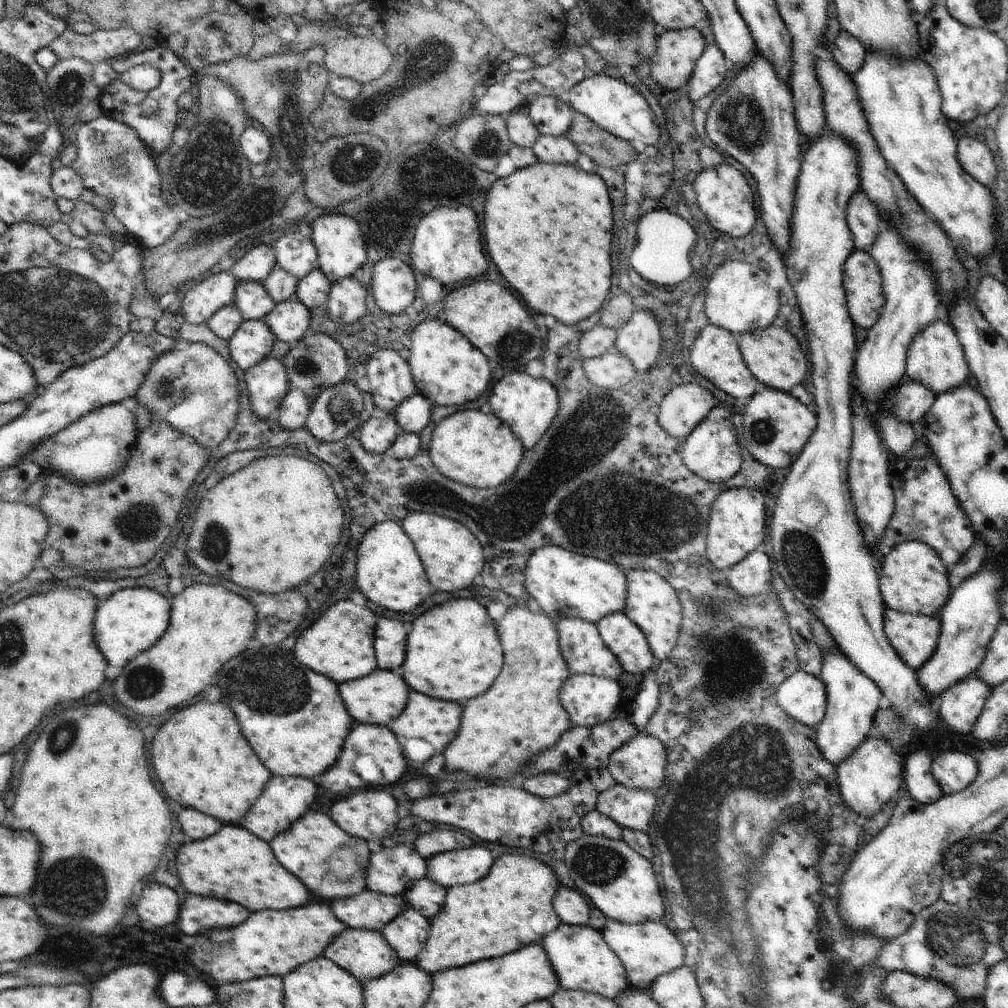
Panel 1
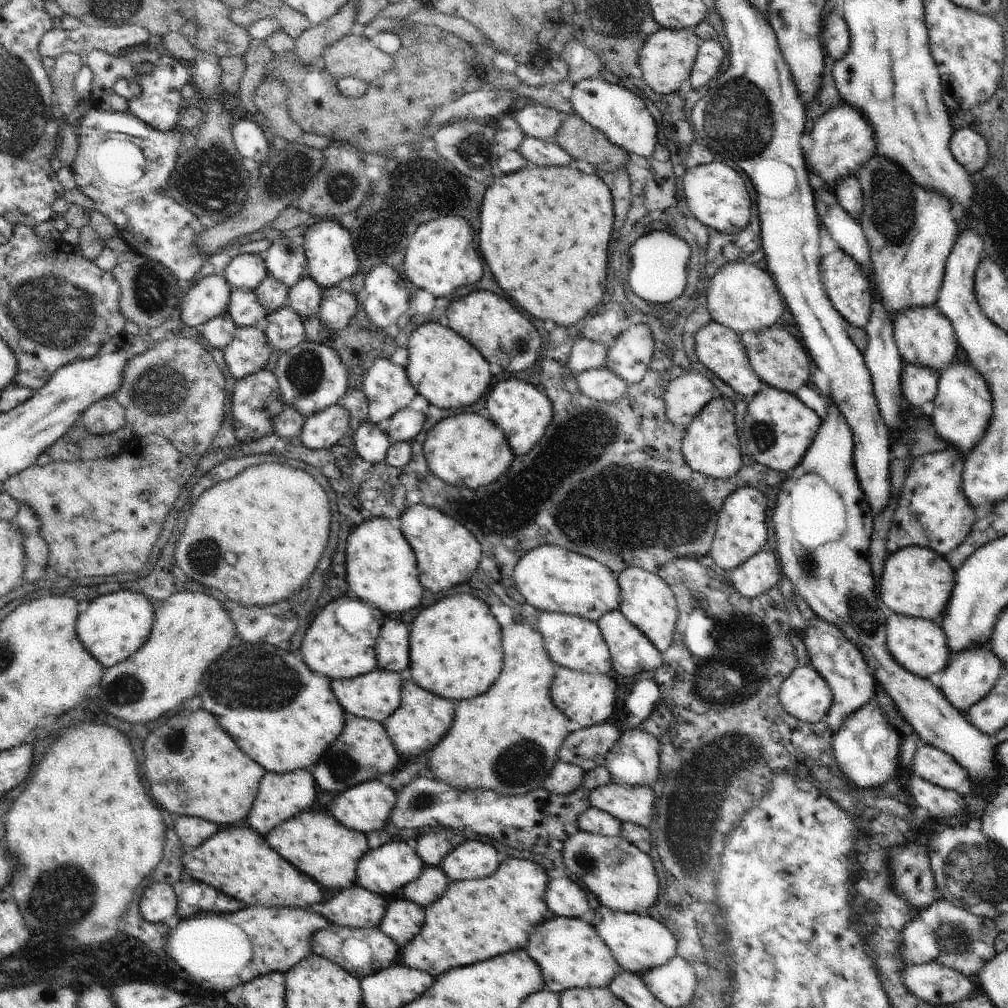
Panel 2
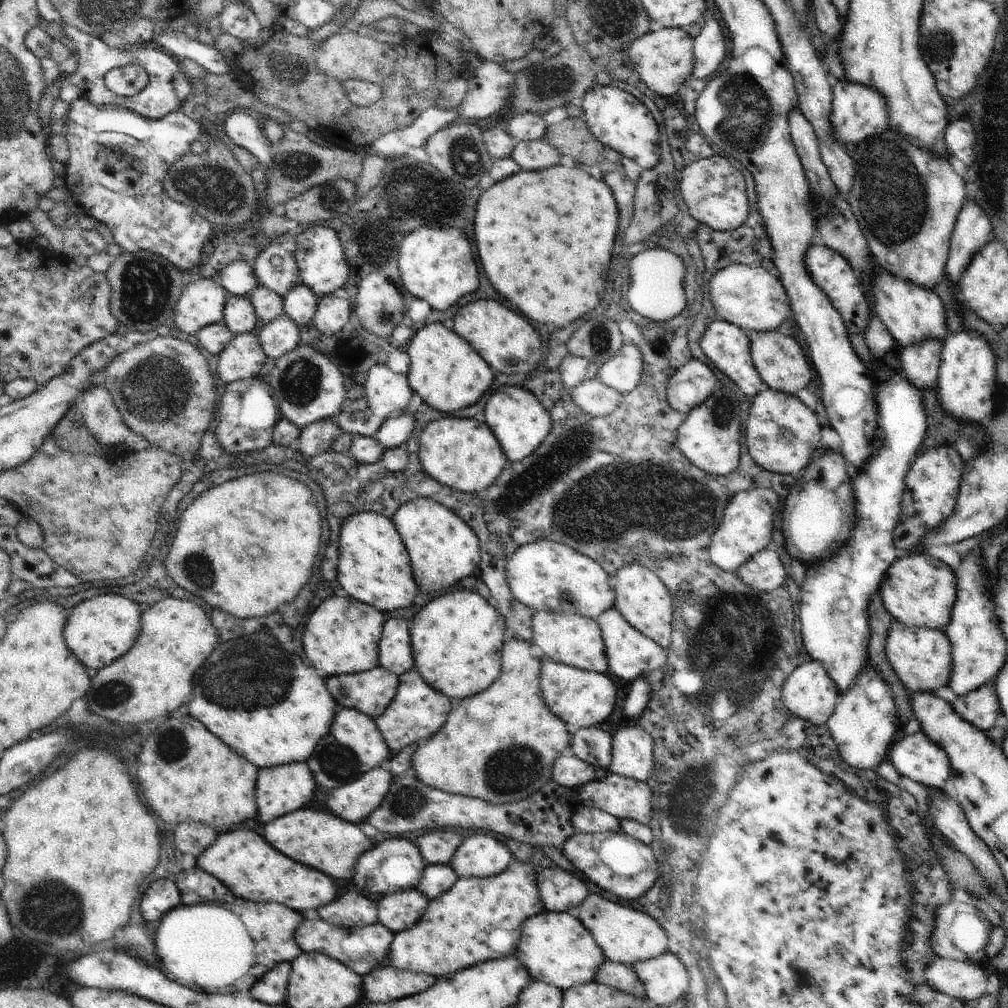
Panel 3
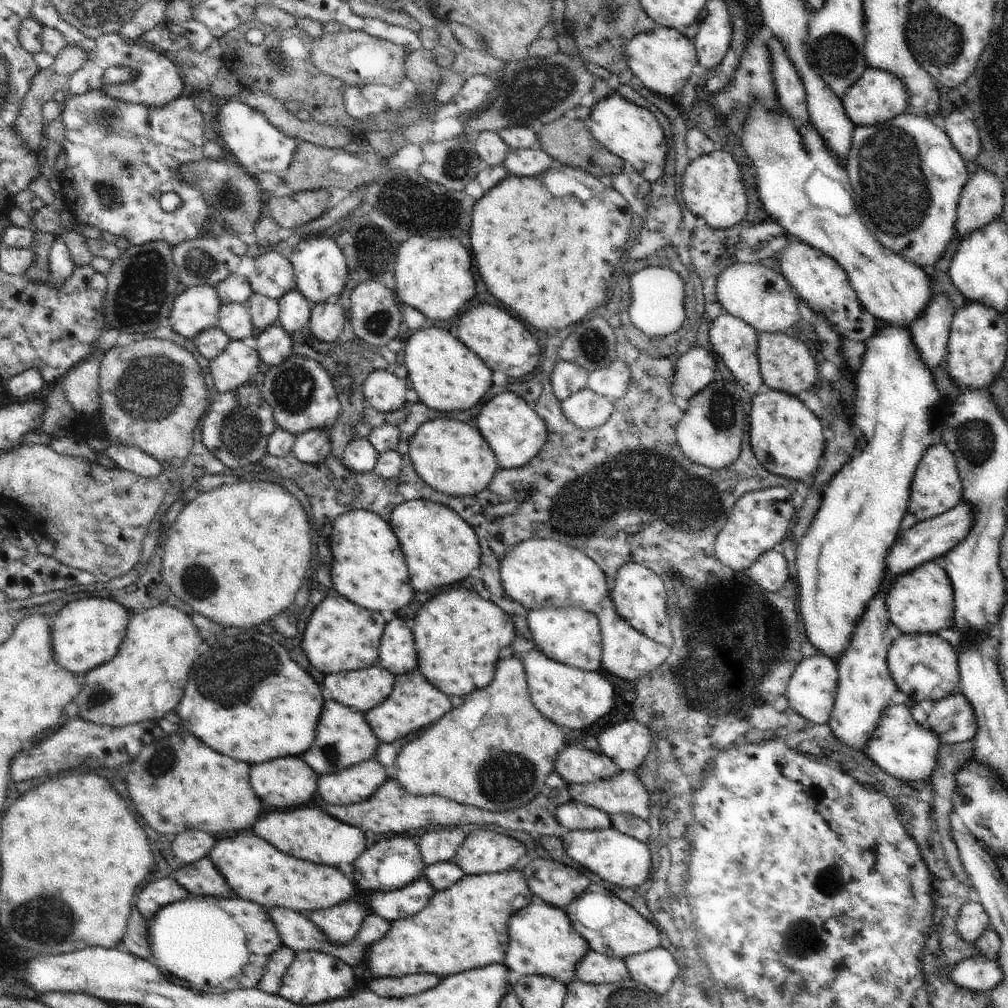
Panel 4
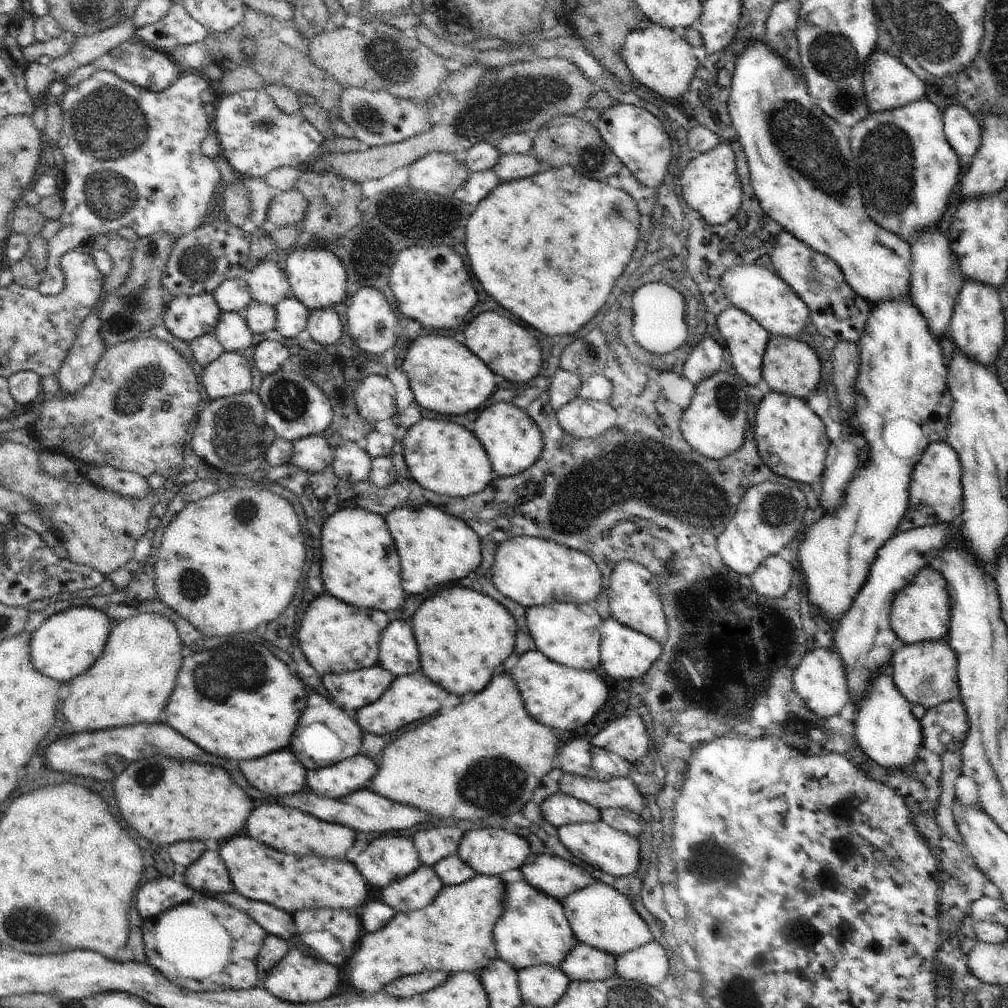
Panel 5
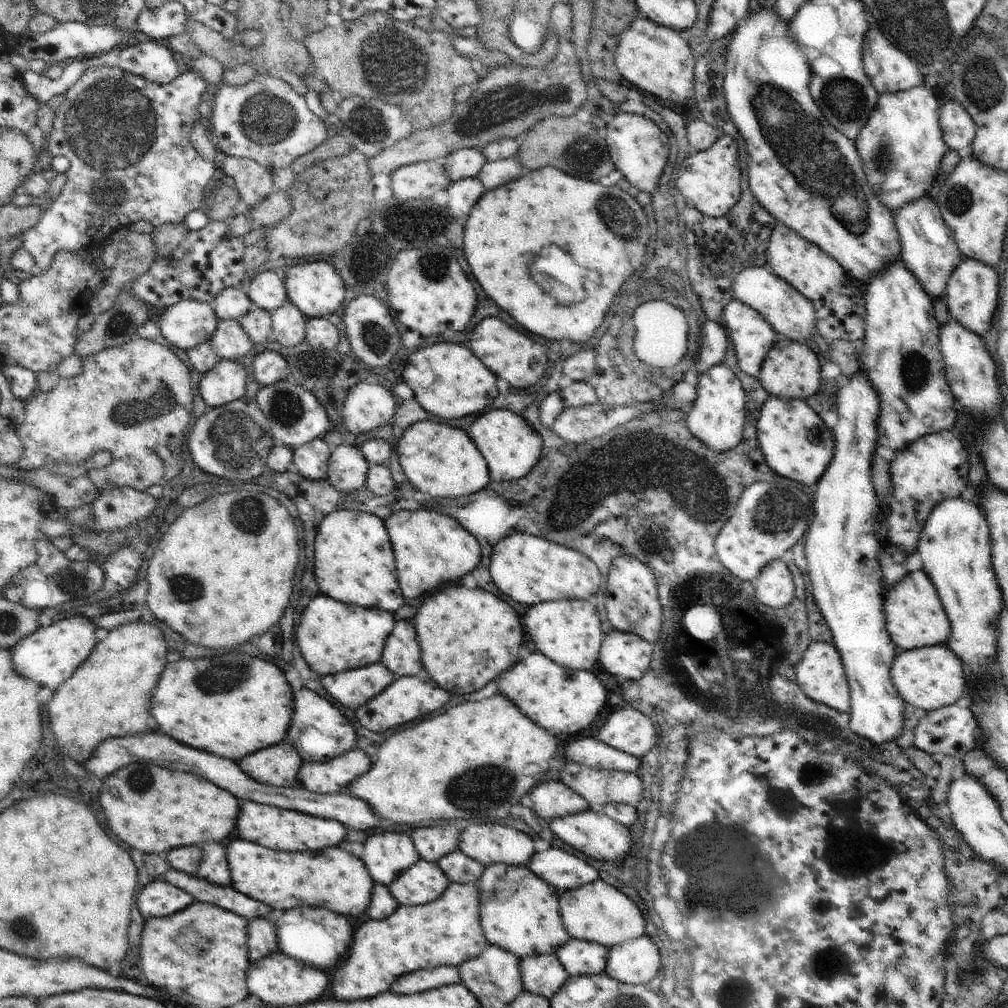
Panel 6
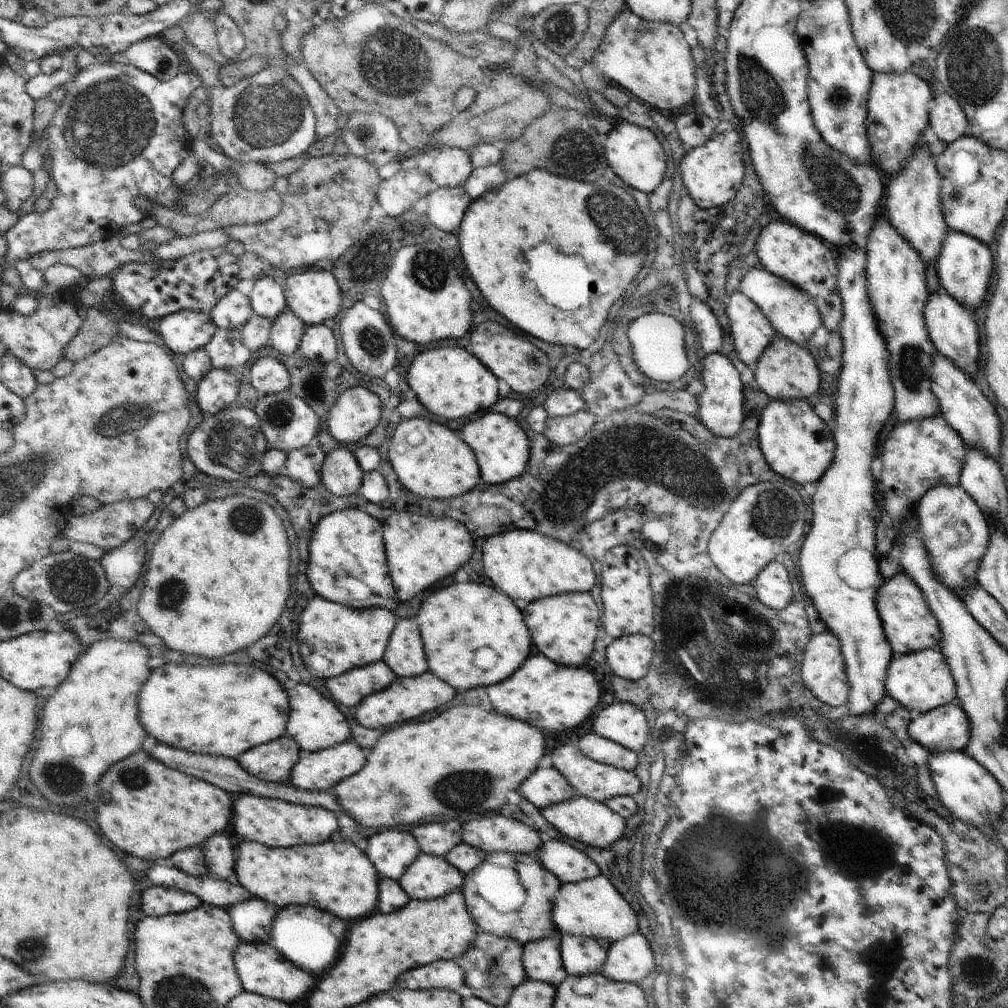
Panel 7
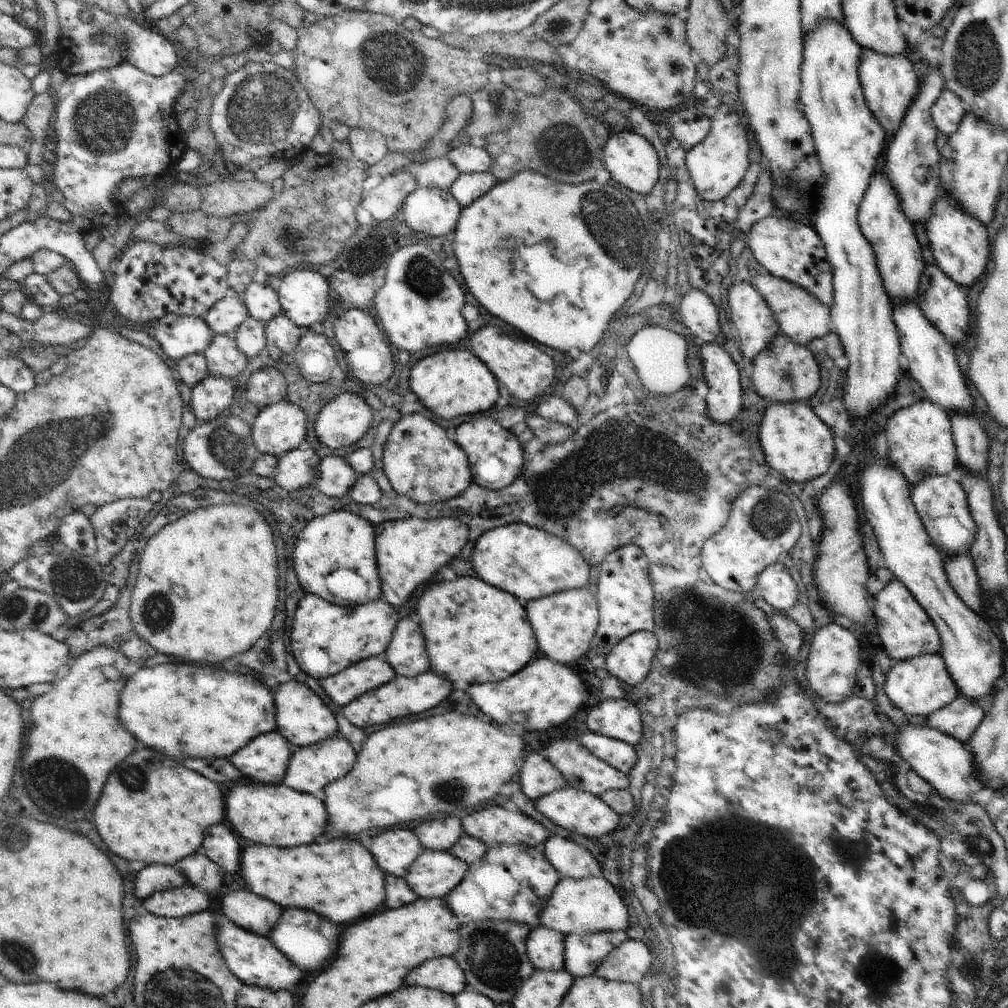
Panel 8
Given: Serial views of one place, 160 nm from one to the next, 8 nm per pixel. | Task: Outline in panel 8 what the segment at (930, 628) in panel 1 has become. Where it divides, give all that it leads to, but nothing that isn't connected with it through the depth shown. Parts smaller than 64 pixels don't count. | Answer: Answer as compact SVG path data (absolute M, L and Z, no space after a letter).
M940 652L898 661L885 676L886 696L910 719L923 719L950 704L960 694Z

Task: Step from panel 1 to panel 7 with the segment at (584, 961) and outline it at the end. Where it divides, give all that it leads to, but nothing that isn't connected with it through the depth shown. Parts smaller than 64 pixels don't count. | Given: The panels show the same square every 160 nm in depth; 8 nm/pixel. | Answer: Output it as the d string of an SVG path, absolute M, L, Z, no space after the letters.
M498 851L487 854L484 862L465 876L460 890L480 932L512 939L524 946L559 936L552 911L561 885L560 880L532 855Z

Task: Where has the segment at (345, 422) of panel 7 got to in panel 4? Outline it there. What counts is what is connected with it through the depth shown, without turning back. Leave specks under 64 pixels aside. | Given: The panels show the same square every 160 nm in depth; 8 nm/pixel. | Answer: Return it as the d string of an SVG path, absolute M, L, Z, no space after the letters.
M376 369L363 384L365 404L378 412L396 412L407 404L408 389L407 379L397 377L388 369Z

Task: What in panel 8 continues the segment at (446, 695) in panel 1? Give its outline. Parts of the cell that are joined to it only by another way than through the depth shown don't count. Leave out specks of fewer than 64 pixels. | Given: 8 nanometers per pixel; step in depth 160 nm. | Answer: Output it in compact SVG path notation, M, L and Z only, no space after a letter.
M478 576L458 577L454 582L434 582L424 587L428 590L424 590L422 598L418 600L414 617L425 638L431 670L436 670L438 676L451 683L456 680L470 685L480 682L499 683L514 676L541 655L526 611L513 594L484 582Z

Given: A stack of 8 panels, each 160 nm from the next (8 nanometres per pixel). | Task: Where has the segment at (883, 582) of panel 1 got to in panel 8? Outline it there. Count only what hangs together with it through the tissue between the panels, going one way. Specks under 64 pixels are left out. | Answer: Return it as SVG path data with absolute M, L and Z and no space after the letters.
M892 580L884 590L878 592L874 614L876 614L874 622L878 622L874 624L874 628L881 638L880 648L885 650L890 657L901 661L923 654L940 652L941 642L938 630L934 628L932 620L926 616L922 606L918 606L910 590L900 580Z

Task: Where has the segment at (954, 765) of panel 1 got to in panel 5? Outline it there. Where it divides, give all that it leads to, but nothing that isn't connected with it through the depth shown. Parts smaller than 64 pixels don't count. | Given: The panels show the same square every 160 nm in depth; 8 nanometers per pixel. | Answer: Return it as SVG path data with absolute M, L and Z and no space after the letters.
M883 670L869 685L867 699L856 707L855 739L876 764L886 769L911 767L925 755L921 722L913 715L913 704L894 684L890 671Z

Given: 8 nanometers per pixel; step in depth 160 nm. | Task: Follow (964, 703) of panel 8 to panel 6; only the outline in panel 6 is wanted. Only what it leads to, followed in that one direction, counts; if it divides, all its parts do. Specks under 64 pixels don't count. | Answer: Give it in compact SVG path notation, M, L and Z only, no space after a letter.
M951 704L939 709L932 709L914 724L912 728L914 734L914 746L927 752L928 754L945 754L956 758L963 759L975 745L978 734L978 722L974 718L971 710L960 708L956 704Z

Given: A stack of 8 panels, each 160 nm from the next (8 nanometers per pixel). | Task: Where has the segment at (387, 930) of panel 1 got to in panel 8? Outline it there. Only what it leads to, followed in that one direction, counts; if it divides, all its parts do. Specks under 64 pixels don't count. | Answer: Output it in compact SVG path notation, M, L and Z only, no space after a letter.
M425 849L410 865L405 879L419 897L444 899L462 882L468 867L468 863L456 858L450 851Z

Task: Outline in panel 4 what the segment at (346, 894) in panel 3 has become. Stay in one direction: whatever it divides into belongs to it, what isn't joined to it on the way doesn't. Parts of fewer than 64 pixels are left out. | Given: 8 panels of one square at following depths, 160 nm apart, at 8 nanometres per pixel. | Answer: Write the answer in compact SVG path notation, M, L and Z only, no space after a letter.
M348 899L327 908L310 913L312 924L317 924L334 946L349 943L360 930L369 912L356 900Z

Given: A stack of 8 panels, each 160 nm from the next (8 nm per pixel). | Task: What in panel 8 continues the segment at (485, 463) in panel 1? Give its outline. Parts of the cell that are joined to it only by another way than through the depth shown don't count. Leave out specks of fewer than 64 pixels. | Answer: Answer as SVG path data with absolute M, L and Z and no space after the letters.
M421 414L403 416L392 427L384 445L384 472L392 488L400 496L409 496L417 503L439 503L460 496L473 482L468 455L464 449L446 435L446 429Z

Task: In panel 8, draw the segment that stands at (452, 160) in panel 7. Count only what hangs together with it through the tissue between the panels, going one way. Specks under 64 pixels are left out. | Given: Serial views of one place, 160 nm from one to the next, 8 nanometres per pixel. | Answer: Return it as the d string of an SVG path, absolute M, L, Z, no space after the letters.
M444 155L417 166L413 169L420 187L449 189L461 172L458 167Z

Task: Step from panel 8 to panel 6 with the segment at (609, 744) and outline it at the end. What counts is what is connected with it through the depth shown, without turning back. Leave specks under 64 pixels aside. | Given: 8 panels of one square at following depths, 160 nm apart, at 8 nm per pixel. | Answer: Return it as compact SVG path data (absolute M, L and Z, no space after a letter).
M593 737L576 738L568 743L563 754L568 761L598 770L636 773L641 766L641 759Z

